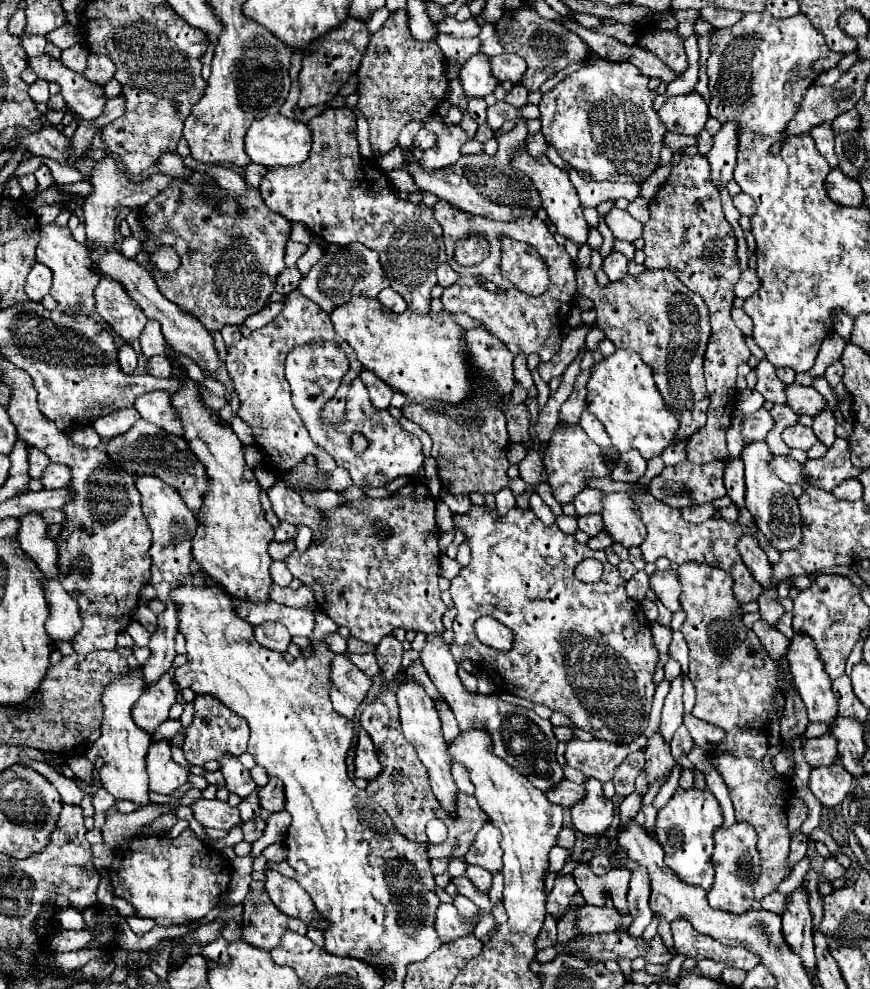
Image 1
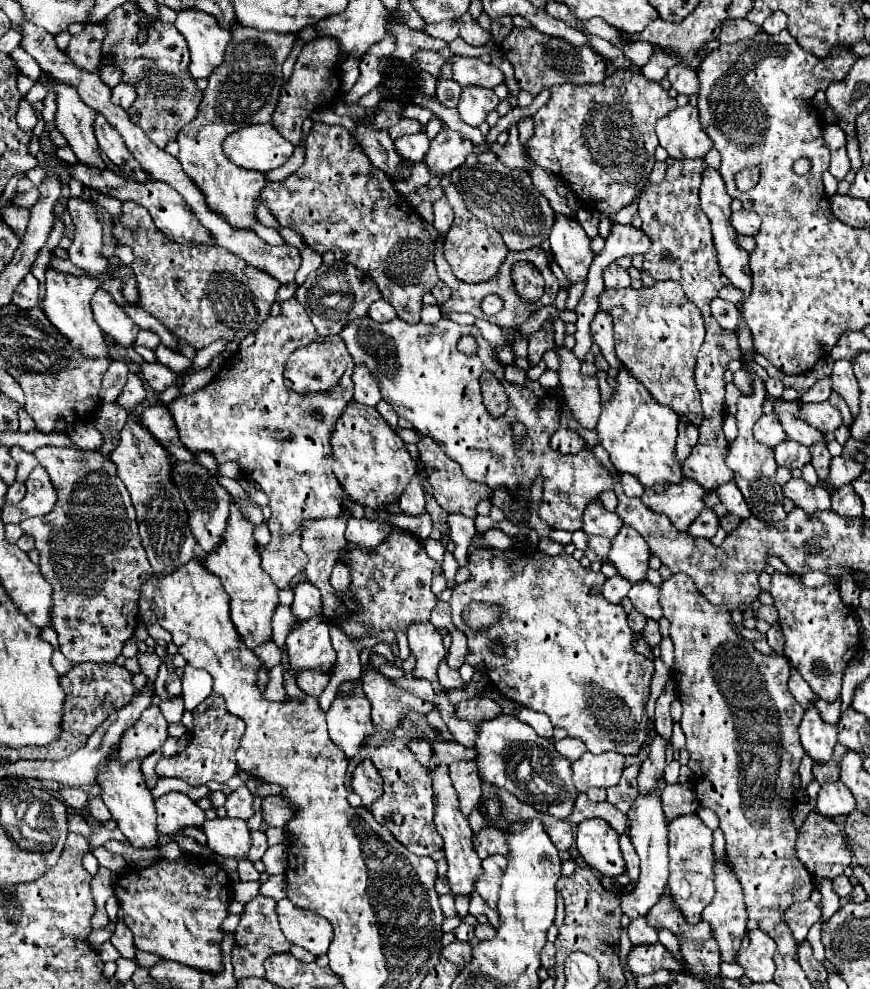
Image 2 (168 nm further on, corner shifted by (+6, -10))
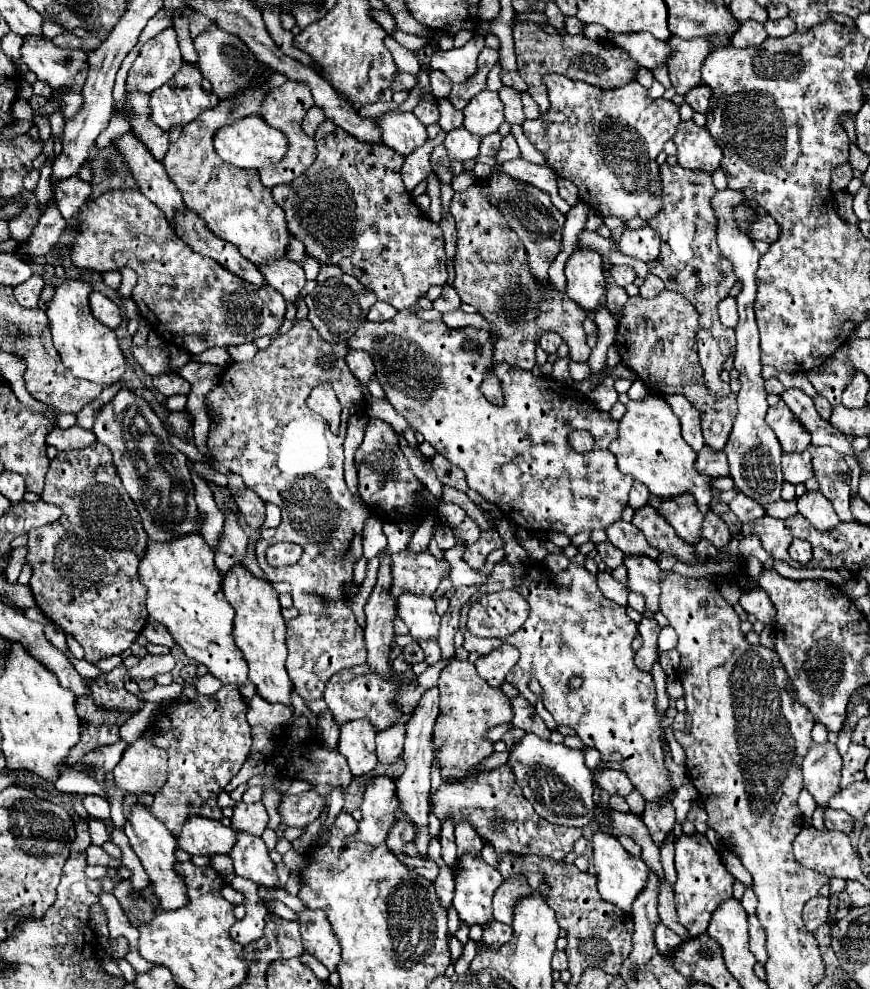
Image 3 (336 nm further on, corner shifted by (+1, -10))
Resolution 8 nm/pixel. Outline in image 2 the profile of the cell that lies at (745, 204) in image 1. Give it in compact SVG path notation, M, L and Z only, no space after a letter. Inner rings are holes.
M736 211L732 213L732 227L738 231L738 235L756 235L760 229L760 217L754 211Z

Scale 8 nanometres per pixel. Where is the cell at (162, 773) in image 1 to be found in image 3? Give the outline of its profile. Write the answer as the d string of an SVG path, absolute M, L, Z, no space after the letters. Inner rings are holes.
M189 815L175 835L177 849L187 851L189 855L215 855L229 853L235 843L233 831L221 821L213 821L203 815Z

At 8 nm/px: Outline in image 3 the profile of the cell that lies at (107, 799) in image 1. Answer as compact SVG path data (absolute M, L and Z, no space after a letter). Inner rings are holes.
M87 795L83 799L83 805L87 809L87 813L91 815L91 819L99 819L99 821L109 821L111 819L111 809L109 809L109 801L99 797L99 795Z

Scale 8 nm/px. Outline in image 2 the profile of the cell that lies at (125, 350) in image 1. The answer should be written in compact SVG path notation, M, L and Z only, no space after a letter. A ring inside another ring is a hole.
M112 361L108 371L104 373L104 381L102 381L102 389L98 393L98 397L102 397L102 405L114 401L122 387L126 385L126 375L128 375L128 365L122 361Z

